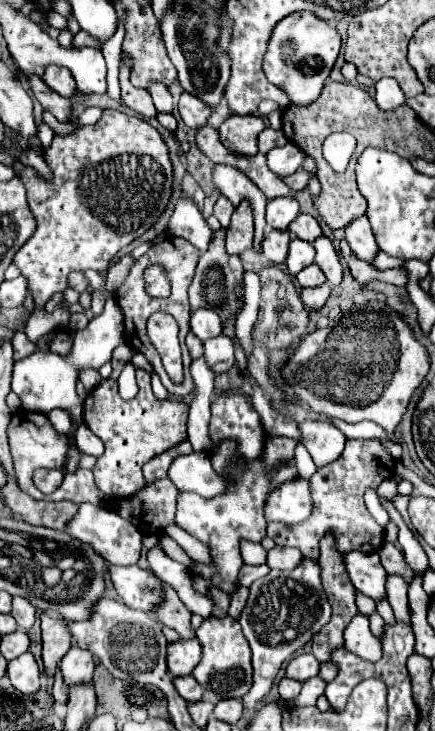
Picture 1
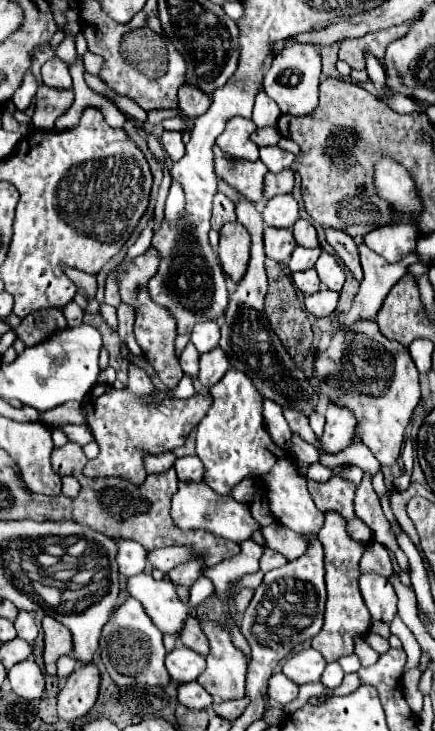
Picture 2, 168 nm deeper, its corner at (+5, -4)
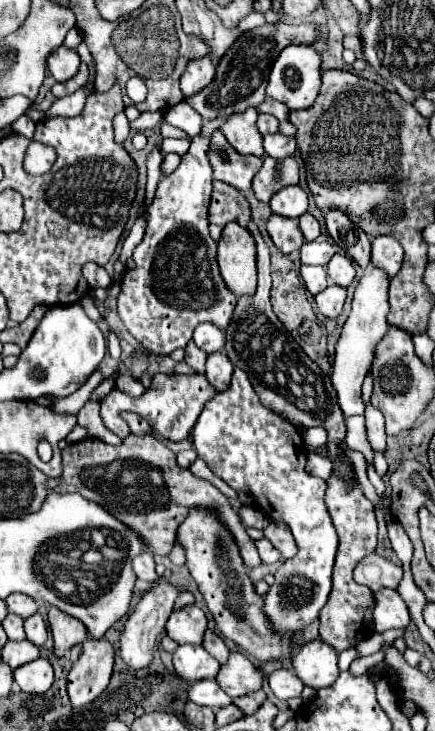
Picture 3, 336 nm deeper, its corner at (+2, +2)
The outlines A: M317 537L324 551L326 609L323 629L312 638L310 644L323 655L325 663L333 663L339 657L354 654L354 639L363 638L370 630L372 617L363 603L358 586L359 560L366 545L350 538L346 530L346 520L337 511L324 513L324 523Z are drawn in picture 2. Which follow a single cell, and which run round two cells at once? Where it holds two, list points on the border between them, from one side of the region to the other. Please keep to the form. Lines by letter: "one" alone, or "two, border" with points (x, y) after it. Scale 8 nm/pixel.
A: one

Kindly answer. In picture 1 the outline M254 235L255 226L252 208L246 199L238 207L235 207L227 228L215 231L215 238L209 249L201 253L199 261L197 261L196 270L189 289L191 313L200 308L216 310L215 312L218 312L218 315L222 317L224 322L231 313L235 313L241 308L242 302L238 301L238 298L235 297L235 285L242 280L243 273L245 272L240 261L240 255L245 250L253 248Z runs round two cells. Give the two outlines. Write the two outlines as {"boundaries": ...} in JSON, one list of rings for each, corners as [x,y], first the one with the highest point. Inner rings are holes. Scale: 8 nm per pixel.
{"boundaries":[[[[243,200],[235,207],[230,224],[225,228],[225,249],[228,255],[239,256],[253,248],[255,226],[251,204]]],[[[225,229],[215,231],[215,238],[209,249],[201,253],[199,261],[197,261],[196,270],[189,289],[190,312],[193,313],[200,308],[216,310],[215,312],[218,312],[223,322],[227,320],[231,313],[237,312],[241,308],[242,302],[238,301],[238,298],[235,297],[235,285],[243,278],[245,271],[242,266],[240,257],[228,255],[225,249]]]]}

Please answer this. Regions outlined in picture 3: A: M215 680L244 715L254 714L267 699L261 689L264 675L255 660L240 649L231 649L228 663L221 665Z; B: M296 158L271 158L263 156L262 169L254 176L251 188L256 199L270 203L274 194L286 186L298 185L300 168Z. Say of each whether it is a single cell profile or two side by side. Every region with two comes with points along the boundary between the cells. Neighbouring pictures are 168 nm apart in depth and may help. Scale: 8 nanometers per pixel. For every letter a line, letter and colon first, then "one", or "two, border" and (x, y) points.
A: two, border (261, 689), (247, 693), (233, 699)
B: one

